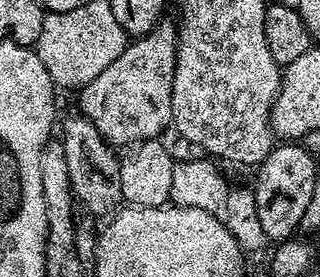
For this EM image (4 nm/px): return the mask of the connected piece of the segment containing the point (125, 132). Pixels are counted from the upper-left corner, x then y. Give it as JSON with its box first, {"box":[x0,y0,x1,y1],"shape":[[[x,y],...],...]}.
{"box":[80,20,177,148],"shape":[[[161,20],[145,37],[138,37],[136,40],[130,41],[126,45],[125,51],[119,56],[119,60],[107,64],[107,68],[103,72],[99,72],[99,76],[88,79],[80,87],[80,90],[82,89],[80,113],[88,122],[97,123],[98,132],[105,137],[106,143],[113,148],[116,148],[116,146],[132,148],[142,142],[160,139],[161,133],[165,129],[168,131],[173,121],[171,88],[175,80],[176,63],[177,26],[174,23]]]}

